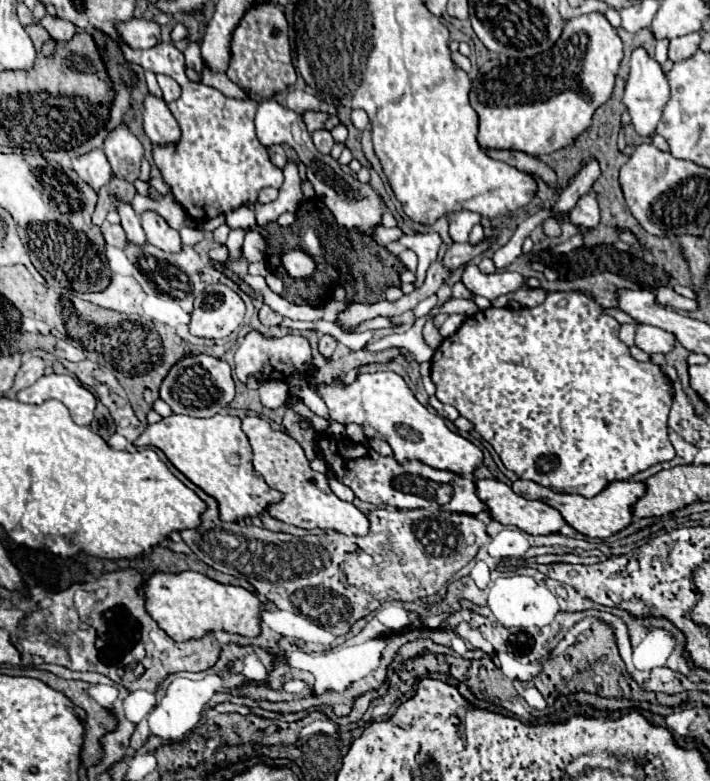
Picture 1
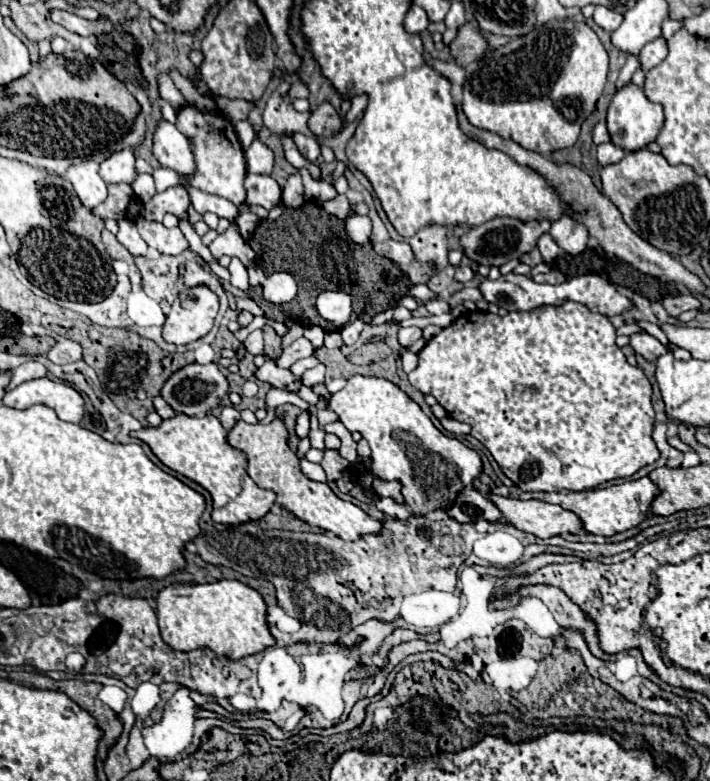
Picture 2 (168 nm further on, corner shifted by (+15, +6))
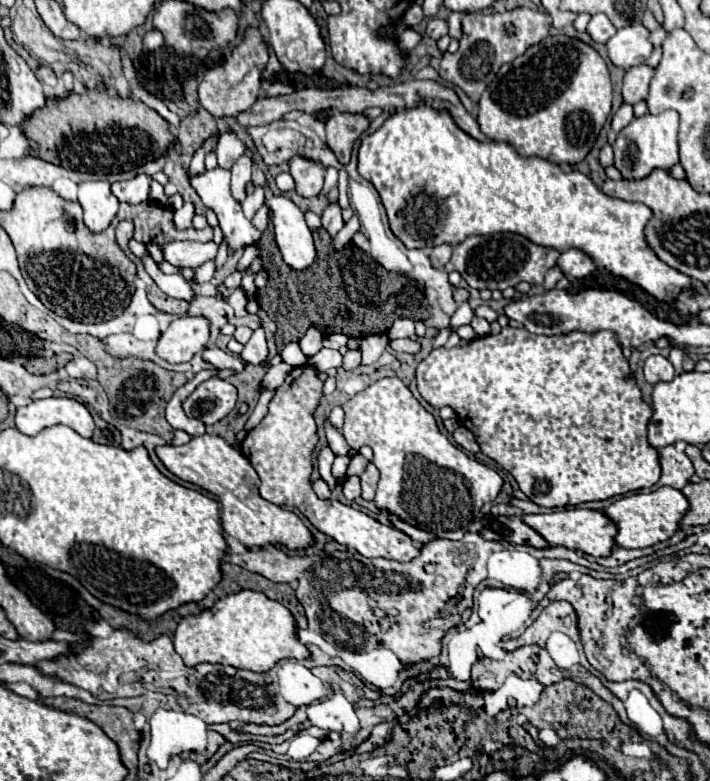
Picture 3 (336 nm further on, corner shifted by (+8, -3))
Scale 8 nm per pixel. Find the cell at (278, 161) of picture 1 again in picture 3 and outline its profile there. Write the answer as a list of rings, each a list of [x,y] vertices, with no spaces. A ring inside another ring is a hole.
[[[263,186],[263,188],[255,188],[255,192],[249,194],[249,196],[241,202],[243,212],[245,212],[247,218],[251,218],[251,216],[261,208],[261,204],[265,202],[265,194],[267,194],[267,186]]]

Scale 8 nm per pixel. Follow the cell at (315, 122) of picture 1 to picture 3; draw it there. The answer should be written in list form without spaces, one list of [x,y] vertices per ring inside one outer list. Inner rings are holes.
[[[337,112],[325,122],[327,146],[333,150],[341,164],[349,164],[355,140],[369,128],[369,118],[365,114]]]

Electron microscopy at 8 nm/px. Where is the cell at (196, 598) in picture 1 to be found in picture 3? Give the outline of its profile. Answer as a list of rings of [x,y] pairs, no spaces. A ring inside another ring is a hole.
[[[241,590],[217,600],[213,608],[203,610],[199,616],[183,618],[175,630],[173,644],[187,666],[209,662],[253,672],[267,672],[283,658],[303,660],[311,656],[309,648],[297,638],[293,614],[281,602],[253,590]]]

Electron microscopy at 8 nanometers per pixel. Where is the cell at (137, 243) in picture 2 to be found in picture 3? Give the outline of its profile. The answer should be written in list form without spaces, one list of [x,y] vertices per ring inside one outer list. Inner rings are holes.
[[[147,256],[147,258],[141,258],[141,260],[143,260],[143,264],[145,264],[147,274],[157,282],[157,286],[159,286],[167,296],[171,296],[171,298],[181,298],[181,300],[185,300],[185,302],[191,302],[191,298],[195,296],[195,292],[193,292],[193,288],[191,288],[191,284],[189,284],[187,278],[183,278],[183,276],[179,276],[179,274],[175,274],[175,276],[163,274],[163,272],[157,268],[155,260],[151,260],[149,256]]]

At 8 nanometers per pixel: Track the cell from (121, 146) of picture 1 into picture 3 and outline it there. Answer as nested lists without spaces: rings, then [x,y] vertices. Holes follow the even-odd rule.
[[[141,174],[141,176],[135,176],[131,180],[125,180],[125,182],[115,182],[111,186],[111,190],[119,198],[119,202],[141,204],[141,202],[149,200],[149,190],[151,190],[149,184],[151,184],[151,178]]]

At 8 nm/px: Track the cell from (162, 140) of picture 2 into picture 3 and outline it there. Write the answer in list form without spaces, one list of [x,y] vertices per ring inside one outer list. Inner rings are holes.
[[[215,168],[205,172],[203,176],[195,176],[195,178],[189,176],[189,178],[191,178],[191,186],[199,192],[205,206],[215,210],[219,218],[219,226],[223,230],[223,240],[227,242],[229,248],[229,256],[235,250],[255,244],[261,238],[261,232],[253,228],[253,224],[243,216],[241,204],[231,196],[229,170]]]

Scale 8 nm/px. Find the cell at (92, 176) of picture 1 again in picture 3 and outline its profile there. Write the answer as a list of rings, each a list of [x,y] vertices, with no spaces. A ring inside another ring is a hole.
[[[105,180],[81,182],[79,204],[85,212],[85,226],[91,232],[103,232],[119,210],[119,200],[111,192],[111,184]]]

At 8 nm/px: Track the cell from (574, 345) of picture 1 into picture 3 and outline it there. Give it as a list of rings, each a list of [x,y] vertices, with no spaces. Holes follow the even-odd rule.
[[[507,326],[499,334],[475,338],[463,348],[461,346],[455,346],[451,350],[435,348],[417,366],[417,388],[419,388],[421,396],[433,408],[451,406],[457,412],[463,426],[473,432],[481,452],[485,456],[489,456],[491,460],[495,460],[501,468],[505,468],[517,480],[521,492],[529,500],[533,500],[539,506],[545,506],[545,508],[565,508],[565,506],[577,506],[577,504],[591,502],[591,500],[607,500],[607,498],[621,496],[621,494],[627,494],[627,492],[635,492],[635,490],[641,490],[641,488],[651,488],[653,484],[657,484],[657,480],[661,476],[657,450],[651,448],[649,442],[647,442],[647,424],[649,424],[649,418],[651,418],[651,406],[641,400],[641,390],[637,388],[635,380],[633,378],[625,380],[625,376],[629,376],[629,374],[631,374],[629,364],[623,358],[621,346],[619,346],[613,332],[597,332],[597,334],[571,332],[567,336],[537,336],[537,334],[527,332],[525,328],[509,328]]]

